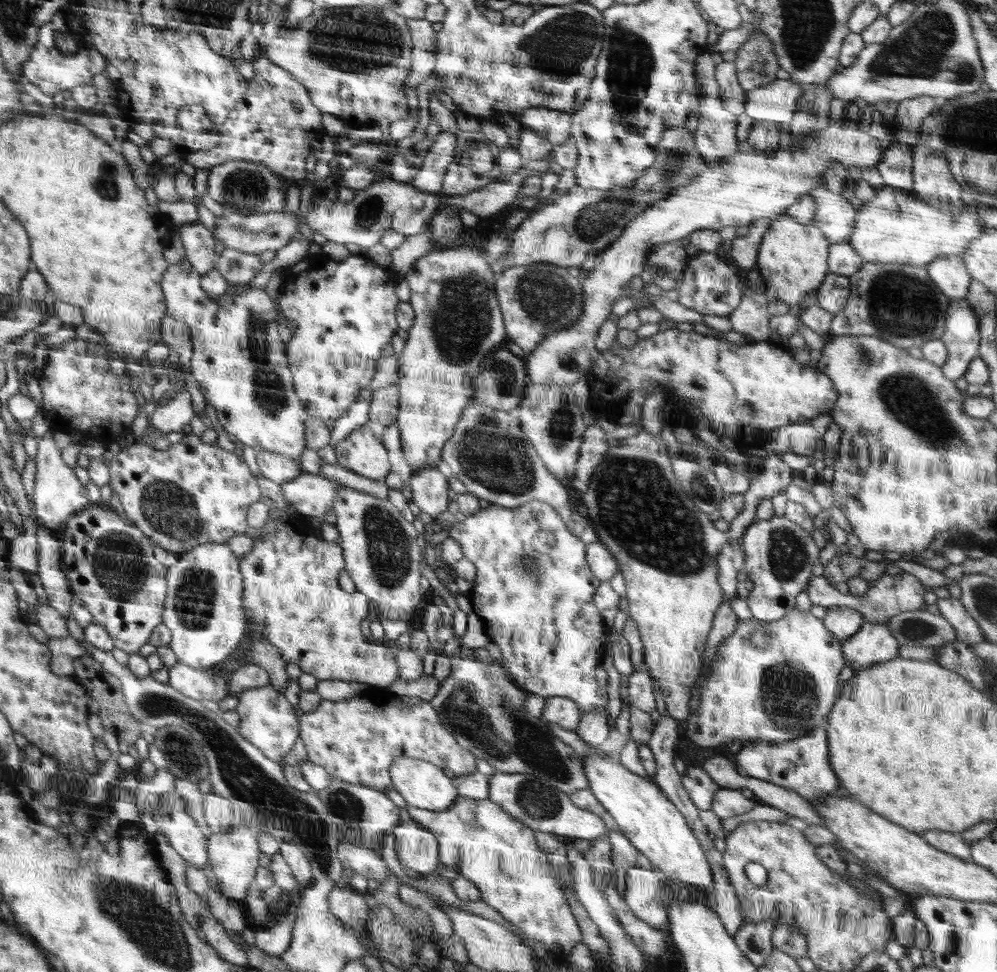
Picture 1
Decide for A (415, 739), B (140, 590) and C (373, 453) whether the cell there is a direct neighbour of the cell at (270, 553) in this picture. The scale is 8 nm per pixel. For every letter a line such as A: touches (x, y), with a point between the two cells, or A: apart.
A: touches (377, 687)
B: apart
C: apart

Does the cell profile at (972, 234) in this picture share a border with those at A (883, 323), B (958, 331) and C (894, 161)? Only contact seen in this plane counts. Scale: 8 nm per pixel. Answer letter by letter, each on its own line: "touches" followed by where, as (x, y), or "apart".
A: touches (896, 261)
B: apart
C: touches (897, 187)

